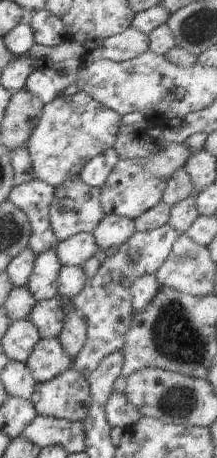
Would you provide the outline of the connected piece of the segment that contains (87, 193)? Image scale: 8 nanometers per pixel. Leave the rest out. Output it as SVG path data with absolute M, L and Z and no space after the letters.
M73 176L61 182L61 185L55 186L54 191L51 205L49 205L49 223L58 241L61 242L81 232L92 233L104 216L99 199L101 188L89 187L81 177Z

